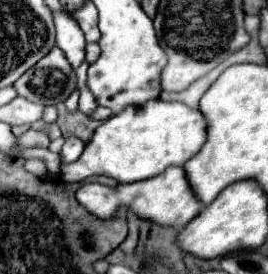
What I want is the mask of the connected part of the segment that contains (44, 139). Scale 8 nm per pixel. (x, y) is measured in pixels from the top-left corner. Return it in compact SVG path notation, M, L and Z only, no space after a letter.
M28 129L20 139L18 139L20 147L48 147L50 145L50 137L46 131L36 131L36 129Z

